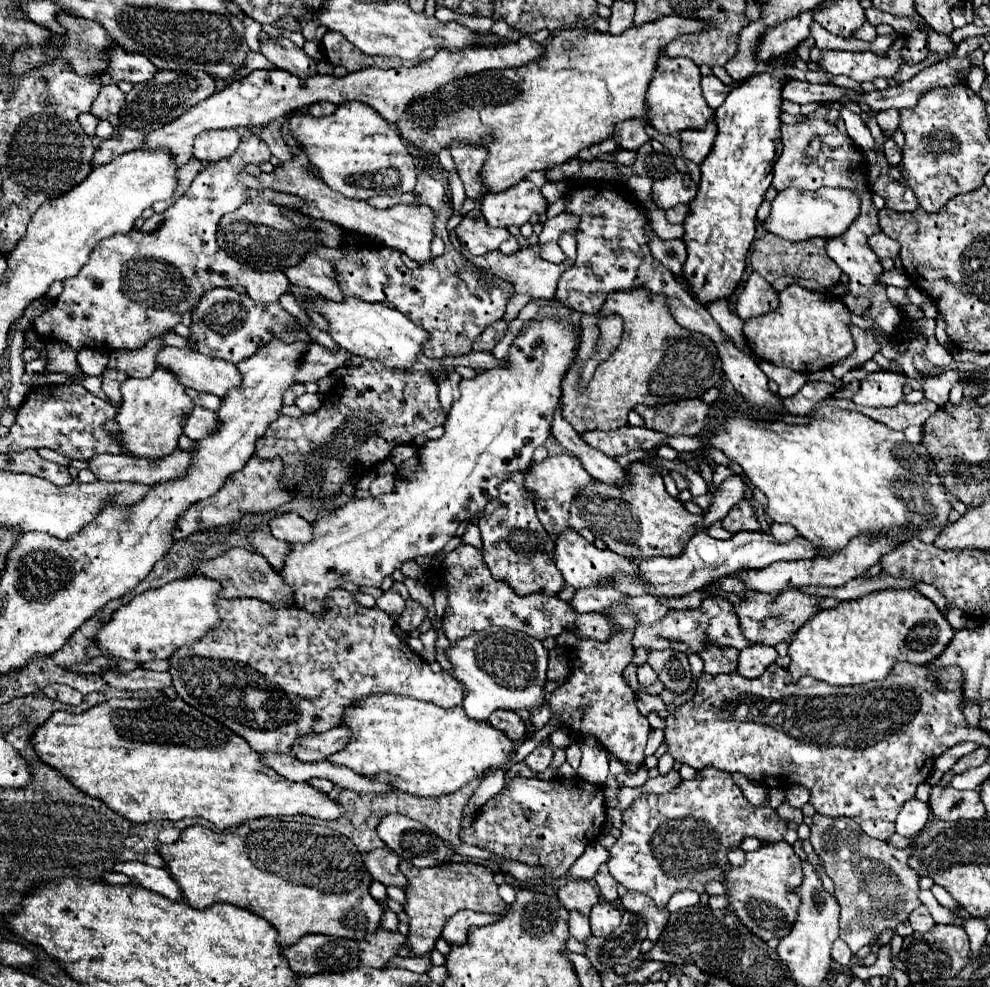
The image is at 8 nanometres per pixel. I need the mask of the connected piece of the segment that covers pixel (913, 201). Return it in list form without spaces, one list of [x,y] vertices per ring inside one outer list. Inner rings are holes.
[[[905,186],[905,194],[899,198],[899,200],[891,200],[891,198],[885,198],[887,206],[897,210],[897,212],[913,212],[919,204],[917,204],[917,198],[913,196],[913,190],[909,186]]]

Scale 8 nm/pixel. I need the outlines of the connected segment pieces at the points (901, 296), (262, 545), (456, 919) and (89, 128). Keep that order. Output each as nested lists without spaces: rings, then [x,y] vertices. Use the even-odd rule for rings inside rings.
[[[889,286],[889,288],[887,288],[887,298],[889,298],[891,306],[899,308],[899,306],[903,306],[903,304],[905,304],[905,300],[907,300],[907,294],[905,294],[905,290],[903,290],[903,288]]]
[[[259,524],[253,532],[247,534],[247,540],[255,548],[255,552],[259,552],[261,556],[267,558],[267,562],[275,570],[281,570],[281,566],[285,562],[285,556],[289,554],[289,544],[273,538],[267,524]]]
[[[461,910],[455,916],[451,916],[451,920],[445,924],[443,930],[443,938],[449,944],[463,944],[467,930],[471,926],[487,926],[491,922],[497,922],[497,918],[501,918],[499,914],[479,914],[479,912],[471,912],[471,910]]]
[[[87,112],[87,114],[81,114],[81,116],[77,118],[77,122],[81,124],[81,128],[83,128],[83,132],[85,132],[87,136],[93,136],[93,134],[95,134],[95,126],[97,126],[99,120],[97,120],[93,114]]]

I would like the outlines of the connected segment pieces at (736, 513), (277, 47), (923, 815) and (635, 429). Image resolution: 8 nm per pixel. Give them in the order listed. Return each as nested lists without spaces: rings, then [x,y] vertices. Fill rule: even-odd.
[[[747,500],[737,502],[737,508],[731,508],[729,514],[721,520],[721,526],[729,530],[731,534],[741,532],[741,530],[761,530],[759,522],[755,518],[755,512]]]
[[[283,36],[267,38],[267,40],[261,40],[259,46],[261,46],[261,54],[277,68],[289,70],[299,78],[307,78],[315,74],[315,60],[307,56],[301,48],[297,48],[291,40]]]
[[[917,798],[907,800],[897,816],[897,834],[905,838],[915,836],[919,830],[923,830],[927,818],[929,818],[929,804]]]
[[[625,426],[625,428],[611,430],[611,432],[589,430],[579,436],[591,448],[597,448],[599,452],[603,452],[611,458],[627,454],[631,450],[651,450],[653,446],[657,446],[665,438],[665,434],[647,430],[645,426]]]

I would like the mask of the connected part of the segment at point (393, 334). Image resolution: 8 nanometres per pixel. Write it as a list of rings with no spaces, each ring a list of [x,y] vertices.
[[[343,296],[341,302],[331,302],[327,298],[311,298],[315,302],[313,310],[329,322],[331,338],[347,352],[383,360],[391,368],[411,368],[421,354],[421,344],[429,334],[413,324],[407,316],[389,308],[381,302],[365,302],[355,296]]]

